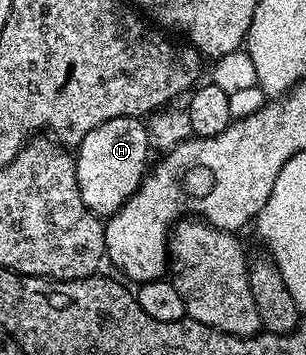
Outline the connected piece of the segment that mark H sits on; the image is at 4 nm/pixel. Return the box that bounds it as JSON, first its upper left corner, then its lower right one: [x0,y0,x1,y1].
[75,116,149,217]

